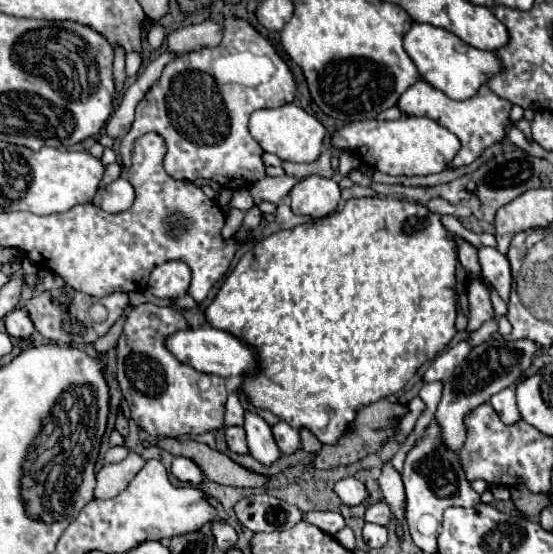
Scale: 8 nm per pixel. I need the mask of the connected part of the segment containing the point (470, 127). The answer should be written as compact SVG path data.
M418 81L414 83L398 101L398 107L406 113L406 115L418 115L418 117L428 117L432 121L436 121L438 125L450 129L450 133L454 133L460 143L462 149L458 151L458 155L450 161L450 167L464 167L470 165L472 161L476 161L484 149L492 147L494 143L500 143L506 135L506 123L508 123L508 113L512 109L512 103L494 95L488 85L482 85L478 95L466 99L466 101L454 101L450 97L446 97L442 91L434 89L432 85L428 85L426 81Z

